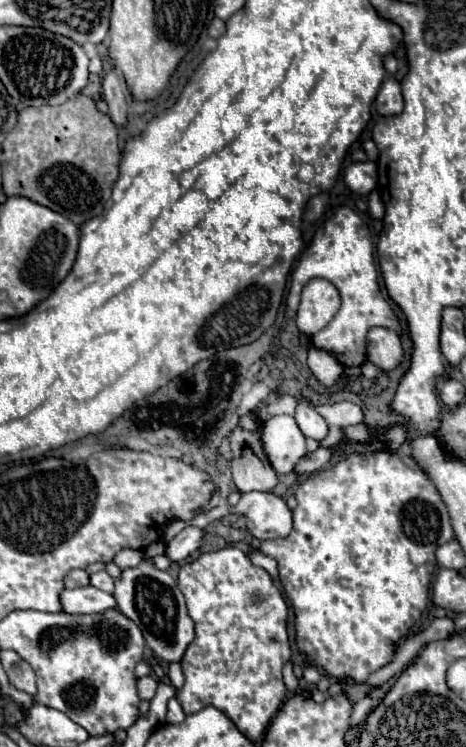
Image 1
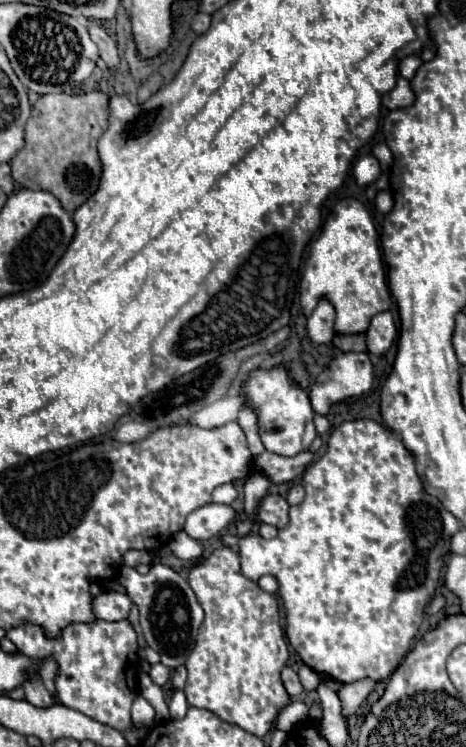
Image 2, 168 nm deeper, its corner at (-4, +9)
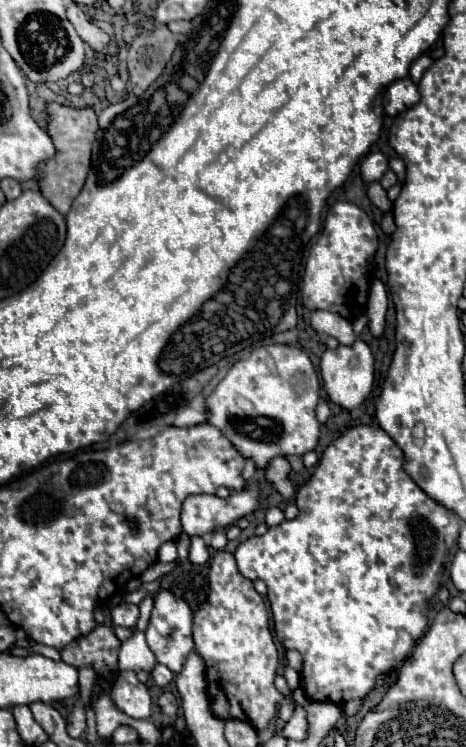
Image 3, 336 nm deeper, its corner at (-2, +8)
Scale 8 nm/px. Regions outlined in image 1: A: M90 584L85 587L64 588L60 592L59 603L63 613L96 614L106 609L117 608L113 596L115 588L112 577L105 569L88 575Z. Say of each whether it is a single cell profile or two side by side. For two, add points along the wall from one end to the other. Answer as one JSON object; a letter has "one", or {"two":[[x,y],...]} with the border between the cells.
{"A":{"two":[[89,585],[92,584],[112,594]]}}

